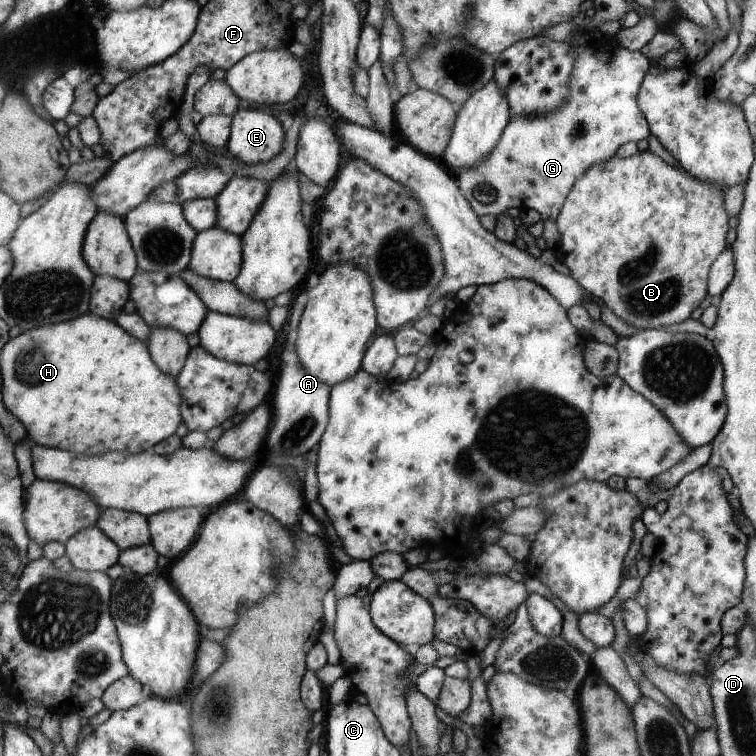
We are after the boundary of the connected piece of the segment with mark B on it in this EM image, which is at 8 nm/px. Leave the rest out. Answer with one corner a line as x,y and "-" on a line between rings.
637,152
628,158
619,159
615,155
604,162
589,166
585,170
584,177
576,181
571,193
565,198
564,205
561,206
559,217
555,220
557,231
559,232
559,250
563,252
563,264
569,269
570,276
576,284
584,291
599,298
611,313
626,326
639,329
672,329
673,326
685,321
690,316
691,310
698,307
699,302
705,296
705,282
708,282
707,270
725,250
725,234
727,234
727,214
723,210
723,194
727,188
723,188
712,181
705,181
692,174
688,174
684,169
679,170
675,166
665,164
661,158
653,156
651,152

